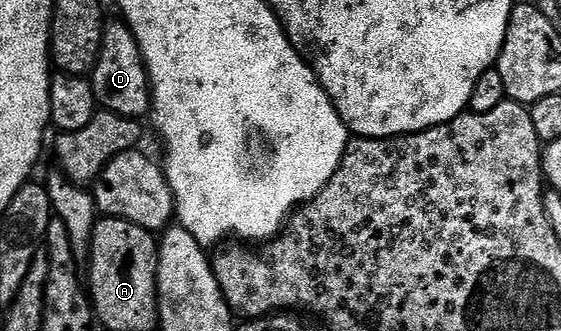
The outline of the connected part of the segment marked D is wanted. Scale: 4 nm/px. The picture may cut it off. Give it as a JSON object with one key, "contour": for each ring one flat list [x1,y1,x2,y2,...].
{"contour":[[108,22,103,28,103,41,99,44,99,57,95,60,95,66,89,75,89,82,95,91,95,98,106,110,116,111,118,115,143,117,148,114,151,105,151,88,147,77,147,66,143,64,143,55,139,52,139,46,135,35,126,22]]}

